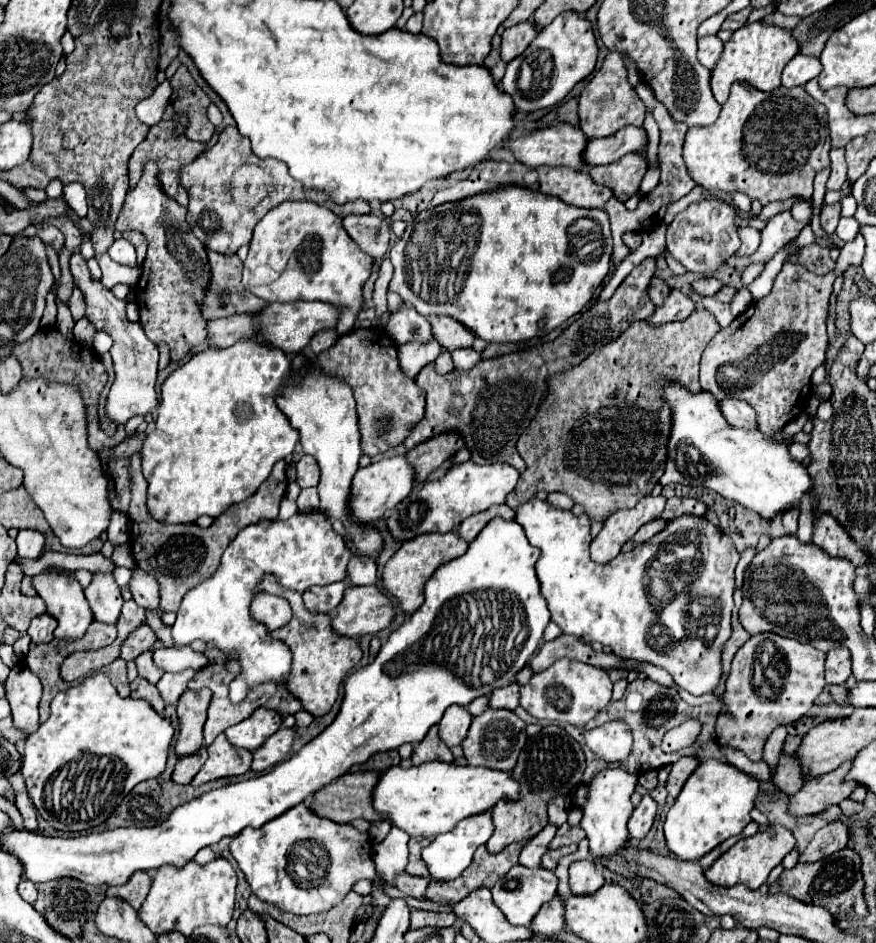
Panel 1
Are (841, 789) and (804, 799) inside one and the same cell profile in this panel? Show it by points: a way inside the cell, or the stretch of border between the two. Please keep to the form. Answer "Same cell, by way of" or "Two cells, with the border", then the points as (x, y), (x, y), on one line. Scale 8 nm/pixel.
Same cell, by way of (822, 795)

